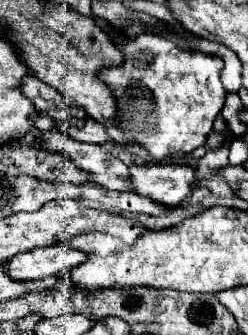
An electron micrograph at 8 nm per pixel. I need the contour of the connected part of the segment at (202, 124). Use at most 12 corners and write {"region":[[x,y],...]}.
{"region":[[158,35],[104,69],[152,159],[202,147],[222,59]]}

